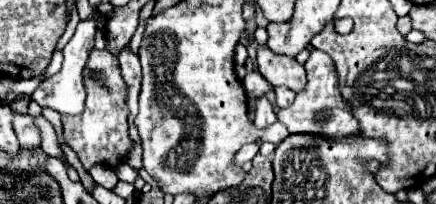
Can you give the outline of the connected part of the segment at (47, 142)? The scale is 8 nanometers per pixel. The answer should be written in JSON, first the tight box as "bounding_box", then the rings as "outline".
{"bounding_box":[34,116,71,169],"outline":[[[34,116],[34,124],[38,126],[38,130],[40,130],[40,134],[42,134],[42,150],[44,150],[46,154],[50,154],[50,156],[58,157],[67,169],[70,168],[71,166],[67,162],[65,154],[62,152],[62,148],[60,148],[60,144],[58,144],[54,126],[52,126],[44,116]]]}

